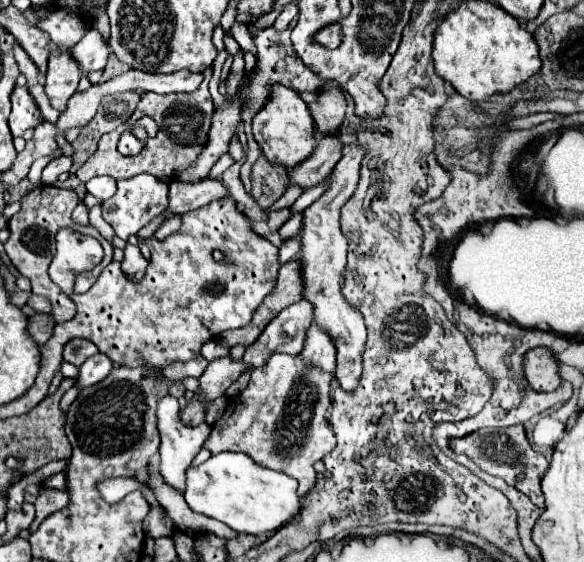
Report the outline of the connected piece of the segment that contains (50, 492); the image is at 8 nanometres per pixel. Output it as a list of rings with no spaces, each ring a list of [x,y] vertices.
[[[41,488],[41,494],[37,496],[35,500],[35,510],[37,510],[37,516],[33,520],[33,524],[29,526],[31,532],[37,530],[37,526],[41,524],[43,518],[47,518],[49,514],[65,508],[69,504],[69,496],[67,496],[67,490],[55,490],[55,488]]]

